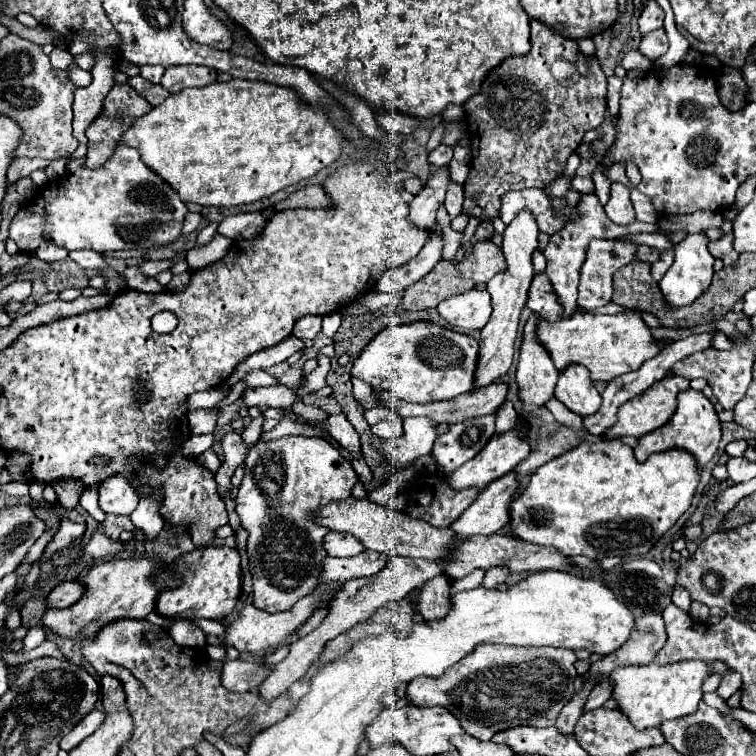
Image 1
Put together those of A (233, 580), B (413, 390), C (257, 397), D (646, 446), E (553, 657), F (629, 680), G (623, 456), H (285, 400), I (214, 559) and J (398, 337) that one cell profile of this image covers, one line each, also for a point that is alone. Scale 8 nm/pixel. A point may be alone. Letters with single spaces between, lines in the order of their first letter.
A I
B J
C H
D
E
F
G

